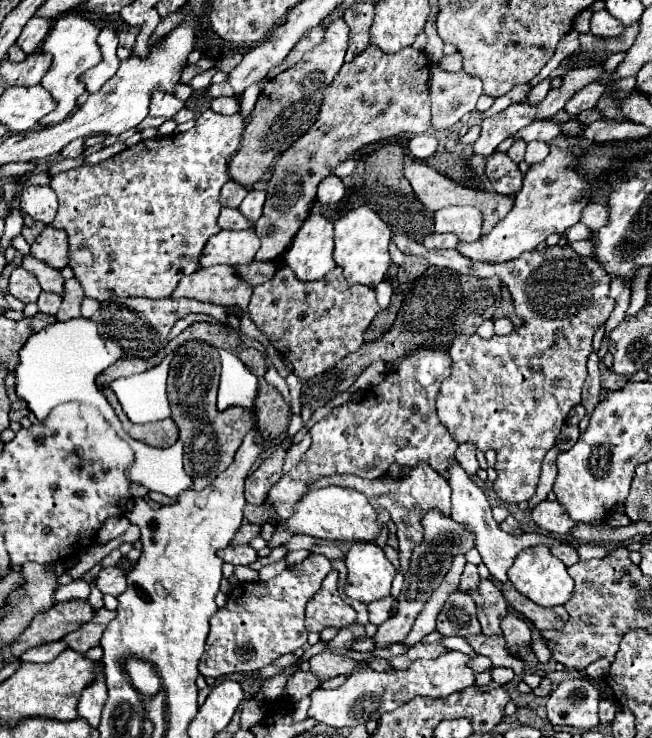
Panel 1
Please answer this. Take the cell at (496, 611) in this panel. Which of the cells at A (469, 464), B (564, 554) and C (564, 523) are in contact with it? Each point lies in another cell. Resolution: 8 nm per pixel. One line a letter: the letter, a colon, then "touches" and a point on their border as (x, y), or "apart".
A: apart
B: apart
C: apart

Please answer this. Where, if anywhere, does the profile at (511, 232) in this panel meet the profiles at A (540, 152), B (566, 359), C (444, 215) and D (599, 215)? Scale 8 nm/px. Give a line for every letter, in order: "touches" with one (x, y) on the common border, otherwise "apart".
A: touches (543, 158)
B: touches (492, 263)
C: touches (472, 241)
D: touches (583, 210)

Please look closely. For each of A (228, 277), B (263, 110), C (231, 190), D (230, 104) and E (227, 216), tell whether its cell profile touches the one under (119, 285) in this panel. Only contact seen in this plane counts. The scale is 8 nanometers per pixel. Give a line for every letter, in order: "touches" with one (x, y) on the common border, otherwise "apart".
A: touches (181, 279)
B: touches (236, 151)
C: touches (220, 201)
D: touches (222, 113)
E: touches (217, 218)

